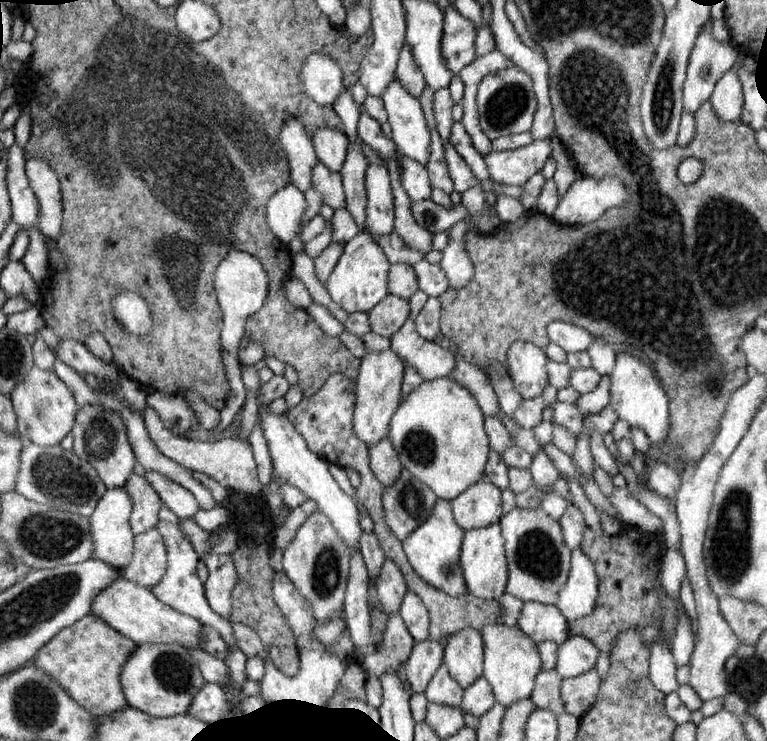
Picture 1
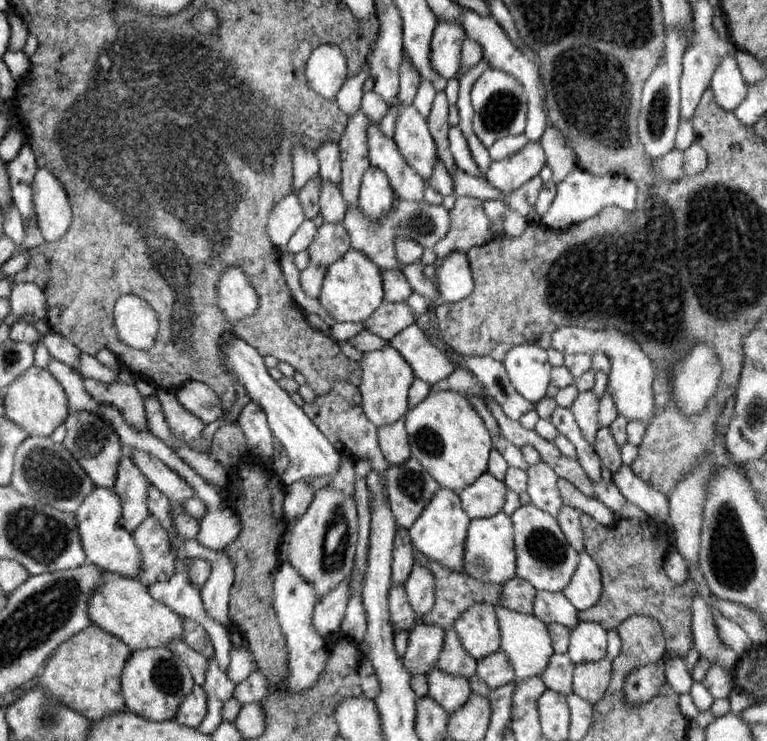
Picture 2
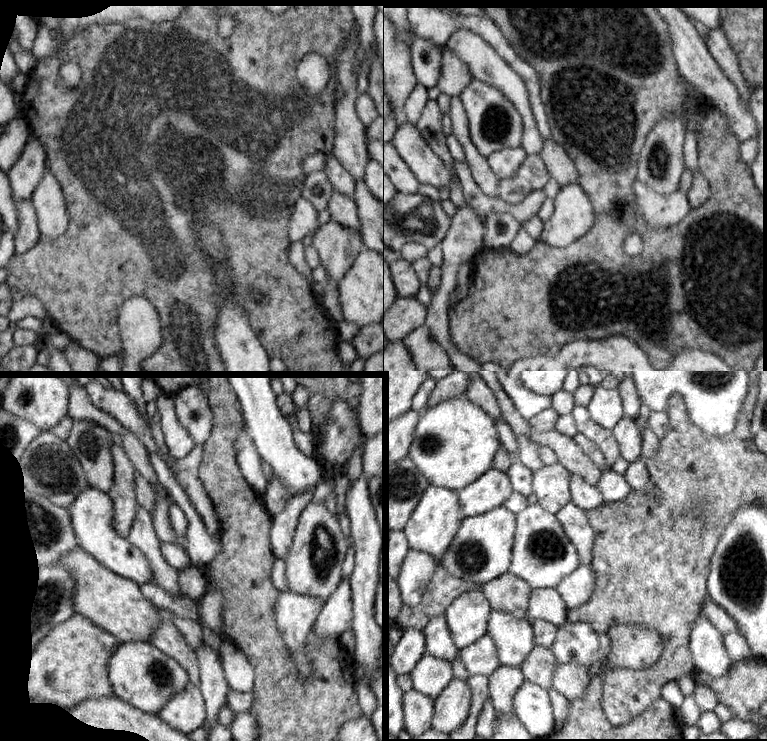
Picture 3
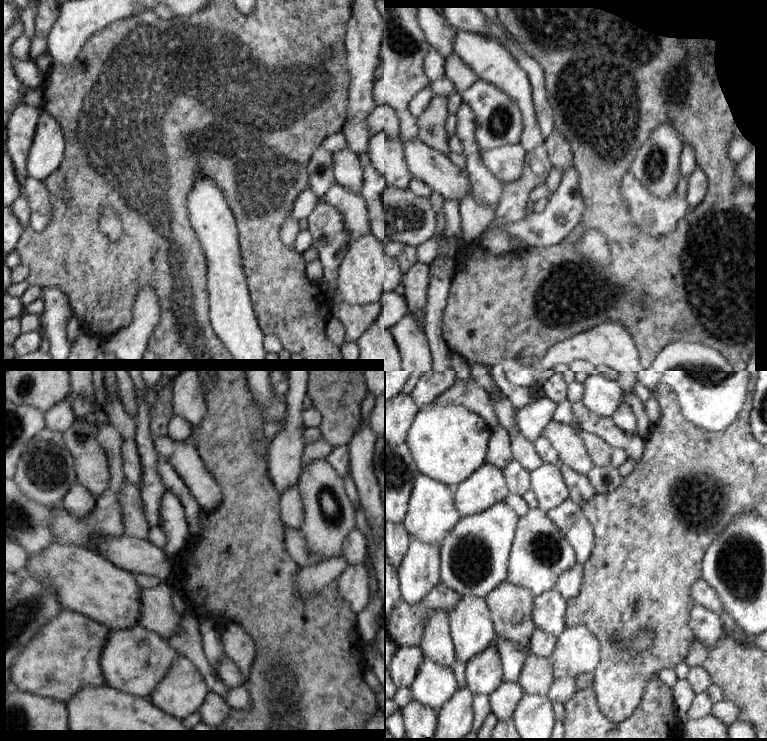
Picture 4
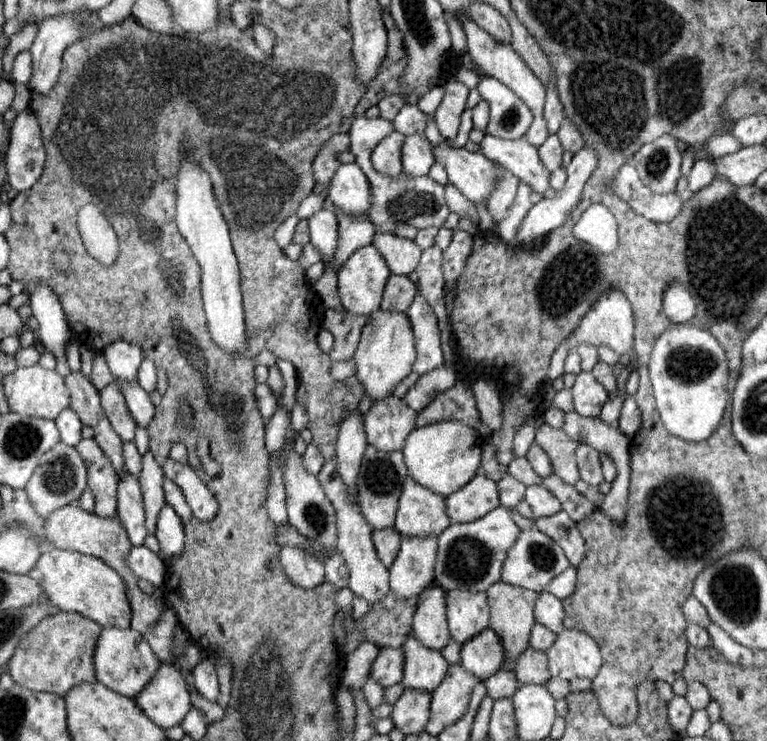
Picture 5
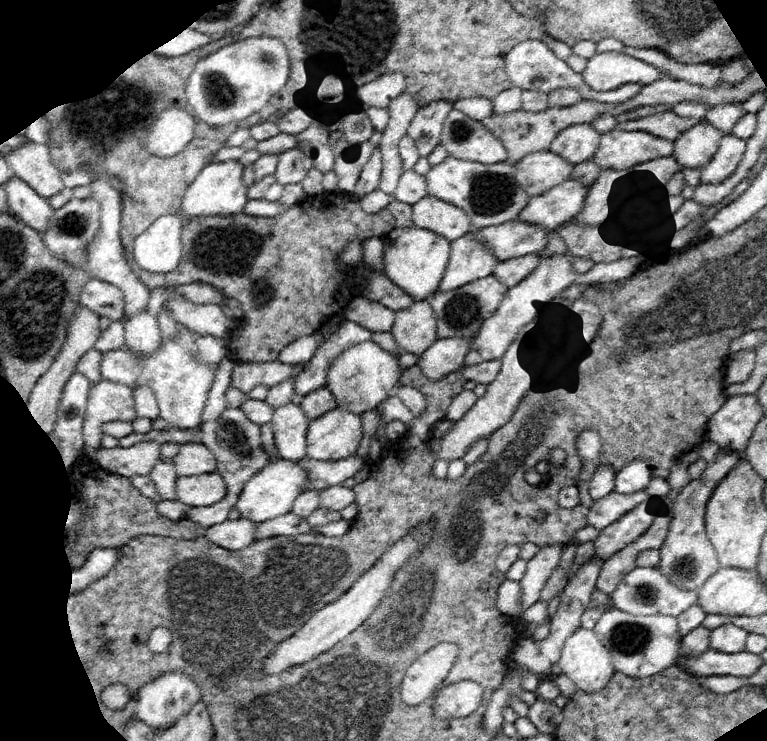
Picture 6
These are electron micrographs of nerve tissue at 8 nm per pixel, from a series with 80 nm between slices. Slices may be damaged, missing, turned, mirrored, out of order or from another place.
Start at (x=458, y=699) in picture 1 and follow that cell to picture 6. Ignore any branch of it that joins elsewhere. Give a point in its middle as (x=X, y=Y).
(x=548, y=210)

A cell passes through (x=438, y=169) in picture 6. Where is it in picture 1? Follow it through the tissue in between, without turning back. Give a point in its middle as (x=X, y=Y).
(x=484, y=560)

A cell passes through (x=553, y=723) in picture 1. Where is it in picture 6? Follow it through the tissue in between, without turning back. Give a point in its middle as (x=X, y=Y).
(x=608, y=70)

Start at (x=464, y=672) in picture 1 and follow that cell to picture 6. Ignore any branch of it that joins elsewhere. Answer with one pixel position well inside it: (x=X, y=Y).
(x=539, y=171)

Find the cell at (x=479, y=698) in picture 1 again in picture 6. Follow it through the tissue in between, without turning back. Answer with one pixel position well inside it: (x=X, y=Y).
(x=576, y=142)

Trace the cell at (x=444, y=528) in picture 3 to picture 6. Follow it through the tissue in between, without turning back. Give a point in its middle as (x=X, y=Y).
(x=470, y=259)

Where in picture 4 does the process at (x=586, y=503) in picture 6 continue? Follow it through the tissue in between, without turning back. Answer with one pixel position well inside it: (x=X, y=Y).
(x=183, y=454)

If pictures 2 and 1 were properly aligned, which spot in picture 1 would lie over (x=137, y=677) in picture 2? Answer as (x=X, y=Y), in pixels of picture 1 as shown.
(x=134, y=669)

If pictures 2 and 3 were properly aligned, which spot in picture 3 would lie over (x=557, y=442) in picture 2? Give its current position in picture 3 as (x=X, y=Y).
(x=572, y=439)

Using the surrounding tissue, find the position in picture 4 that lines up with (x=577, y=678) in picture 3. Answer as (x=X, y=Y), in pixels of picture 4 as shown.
(x=579, y=680)

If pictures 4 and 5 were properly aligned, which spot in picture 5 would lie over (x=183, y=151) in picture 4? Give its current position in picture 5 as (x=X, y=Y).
(x=171, y=161)

